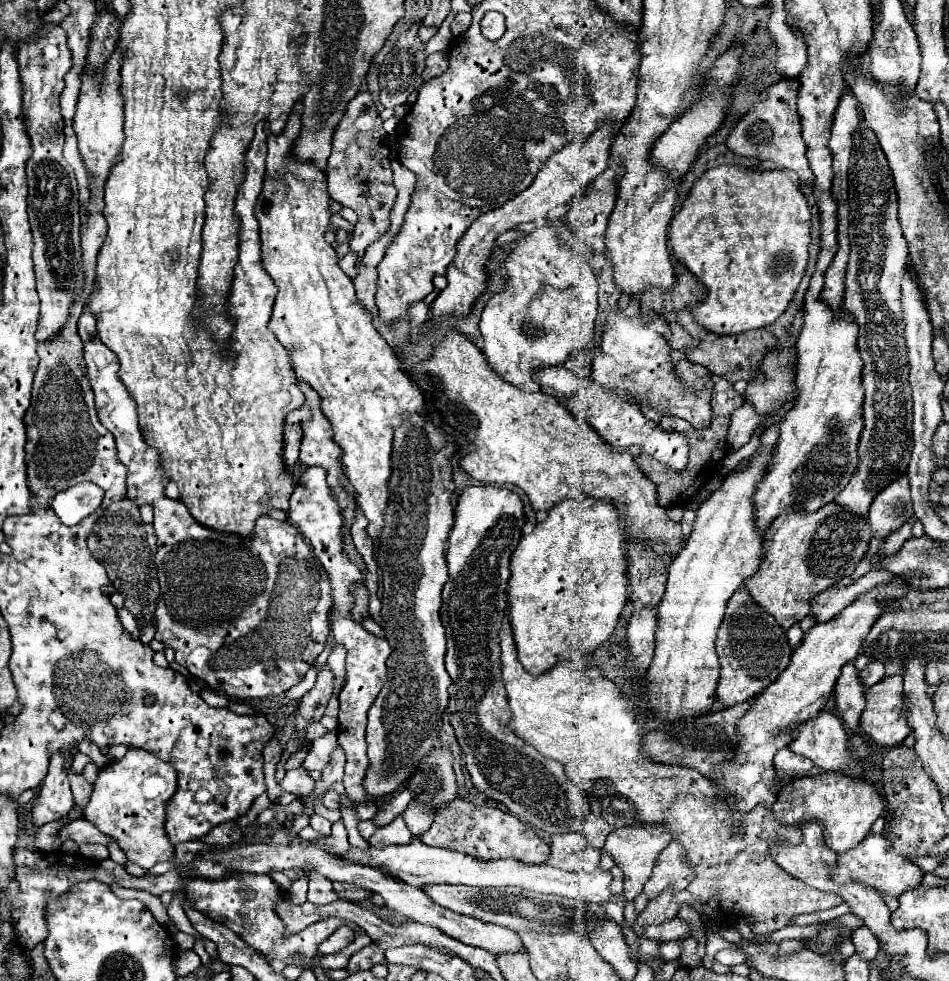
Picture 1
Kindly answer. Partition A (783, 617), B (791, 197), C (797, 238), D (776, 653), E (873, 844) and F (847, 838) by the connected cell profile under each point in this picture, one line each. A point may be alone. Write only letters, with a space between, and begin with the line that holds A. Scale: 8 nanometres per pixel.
A
B C
D
E
F

